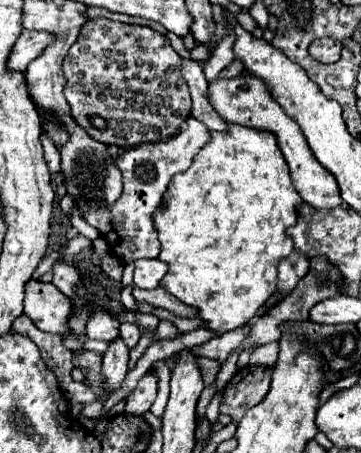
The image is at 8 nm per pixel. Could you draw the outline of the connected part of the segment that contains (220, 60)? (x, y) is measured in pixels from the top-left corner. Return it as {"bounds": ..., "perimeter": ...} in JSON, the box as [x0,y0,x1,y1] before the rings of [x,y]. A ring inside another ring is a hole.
{"bounds":[203,30,235,82],"perimeter":[[[229,30],[227,38],[225,38],[221,44],[215,46],[211,58],[203,64],[203,74],[205,74],[205,78],[207,78],[209,82],[215,80],[217,74],[219,74],[225,66],[229,66],[229,64],[235,60],[232,49],[234,42],[234,33],[232,30]],[[225,44],[229,44],[229,46],[225,46]]]}

